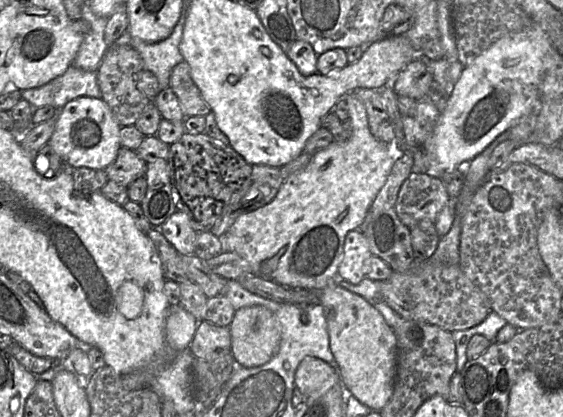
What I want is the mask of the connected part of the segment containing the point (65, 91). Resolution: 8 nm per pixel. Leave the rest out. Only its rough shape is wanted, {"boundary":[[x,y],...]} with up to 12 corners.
{"boundary":[[73,64],[43,86],[19,90],[33,107],[101,98],[97,71]]}

